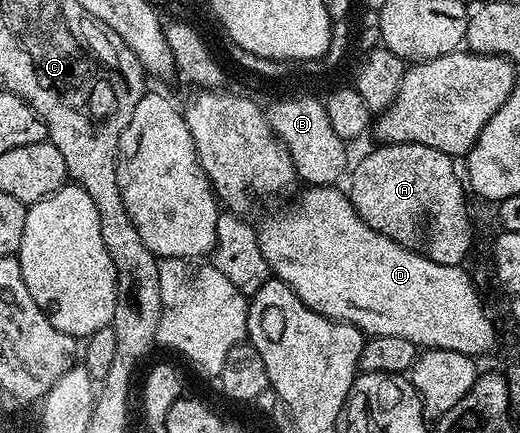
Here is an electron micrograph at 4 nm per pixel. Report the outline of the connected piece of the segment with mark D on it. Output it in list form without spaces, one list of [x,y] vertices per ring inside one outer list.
[[[336,184],[309,185],[294,205],[271,214],[256,227],[259,251],[269,264],[270,274],[287,283],[307,307],[335,321],[348,321],[366,335],[399,335],[399,339],[411,339],[425,349],[450,349],[470,355],[487,352],[497,341],[497,329],[481,310],[481,297],[464,268],[435,263],[375,231],[357,214],[348,192],[340,193],[337,188]]]

